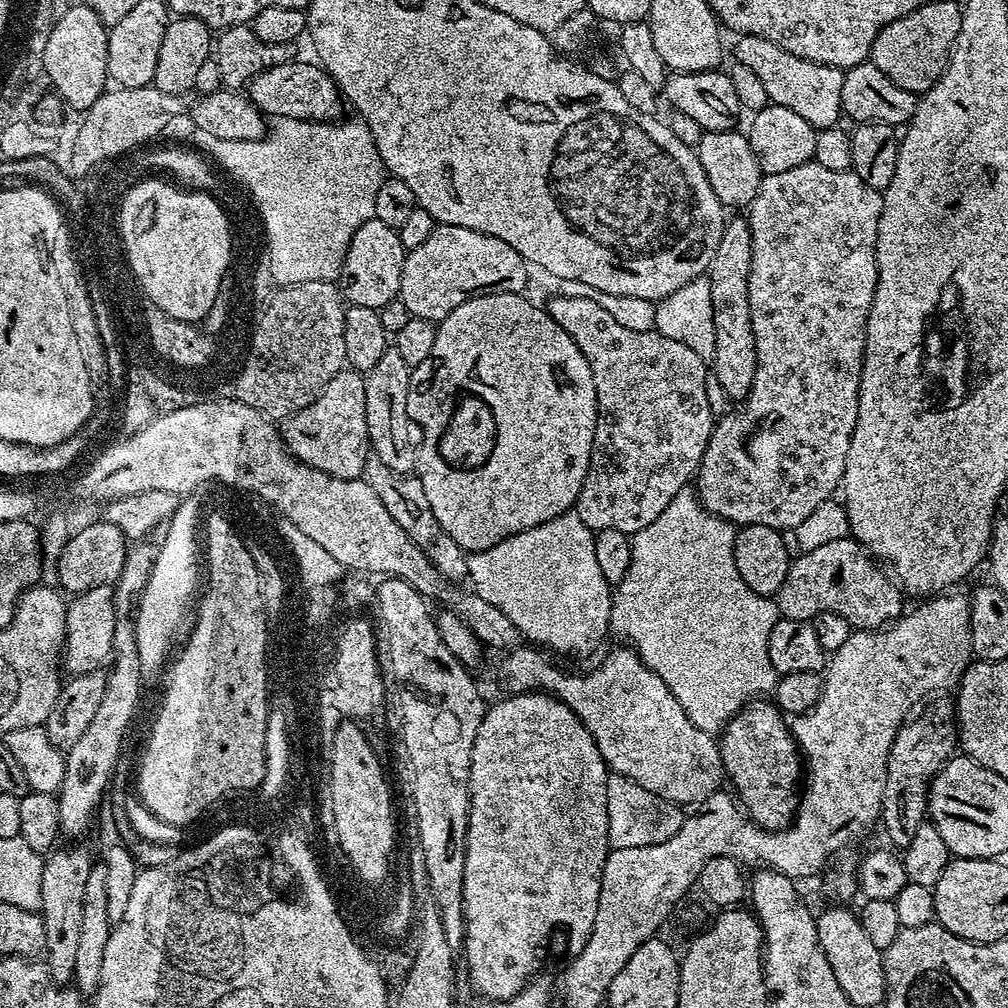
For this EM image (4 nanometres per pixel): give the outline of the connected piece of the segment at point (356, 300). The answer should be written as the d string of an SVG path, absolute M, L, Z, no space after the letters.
M374 218L362 222L362 226L354 230L354 238L350 238L350 246L346 250L346 258L340 271L338 287L343 292L345 301L351 306L366 306L378 310L386 306L386 302L397 299L405 255L397 229Z

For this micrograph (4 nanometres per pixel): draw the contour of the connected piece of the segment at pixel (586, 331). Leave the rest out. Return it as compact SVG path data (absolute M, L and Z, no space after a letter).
M559 294L553 295L553 297L553 300L550 301L549 304L546 304L546 311L552 315L554 322L558 322L558 326L562 326L562 330L566 330L566 334L570 334L570 338L574 338L574 342L578 346L578 350L582 350L586 362L590 362L590 374L594 374L594 386L596 387L596 429L594 430L594 446L592 447L592 453L590 454L590 466L586 470L586 478L582 482L582 490L576 499L576 507L574 511L578 514L578 518L582 518L582 522L586 522L586 526L592 529L593 533L598 533L602 530L622 530L623 532L634 534L638 530L650 526L650 522L654 522L654 518L658 518L658 514L662 514L662 510L666 510L666 506L670 506L670 502L674 499L674 494L678 494L683 490L683 488L689 487L689 485L693 483L694 477L700 471L700 463L704 457L706 446L712 442L712 429L714 427L714 413L712 410L713 397L711 395L708 396L708 384L710 388L709 365L702 358L698 358L698 354L694 354L694 350L690 350L690 346L682 346L682 342L674 342L674 338L666 338L660 332L655 330L651 332L626 330L626 326L621 326L607 310L602 310L602 306L598 306L598 302L590 302L590 298L566 298Z

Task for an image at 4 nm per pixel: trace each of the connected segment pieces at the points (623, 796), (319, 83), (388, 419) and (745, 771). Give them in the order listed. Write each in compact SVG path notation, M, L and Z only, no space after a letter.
M609 773L606 786L607 836L611 849L658 845L672 838L684 825L685 809L645 790L624 775Z
M297 58L258 74L248 84L246 89L248 99L252 100L254 106L258 106L268 118L339 121L345 115L346 101L336 84L336 79L319 63L311 63L307 64L303 58Z
M390 350L382 354L382 359L364 376L366 386L366 430L371 451L384 465L390 466L398 474L407 476L417 471L420 463L420 441L422 433L418 425L410 418L406 410L406 394L410 390L412 373L406 362L402 362L402 354Z
M767 699L749 700L732 719L724 725L718 736L724 775L727 783L732 783L731 791L738 797L738 803L755 824L765 832L778 832L792 823L802 797L802 753L785 713Z

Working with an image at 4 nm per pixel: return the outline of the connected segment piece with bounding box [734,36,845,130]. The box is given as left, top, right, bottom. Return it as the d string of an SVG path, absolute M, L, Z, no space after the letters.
M740 36L736 44L735 63L748 67L756 77L762 81L769 101L778 106L786 106L786 110L794 110L801 118L806 118L814 129L834 128L841 123L844 107L842 106L842 82L844 81L845 69L834 66L822 66L818 62L810 62L806 58L798 58L790 54L790 50L782 50L774 42L766 42L766 38L757 36Z

